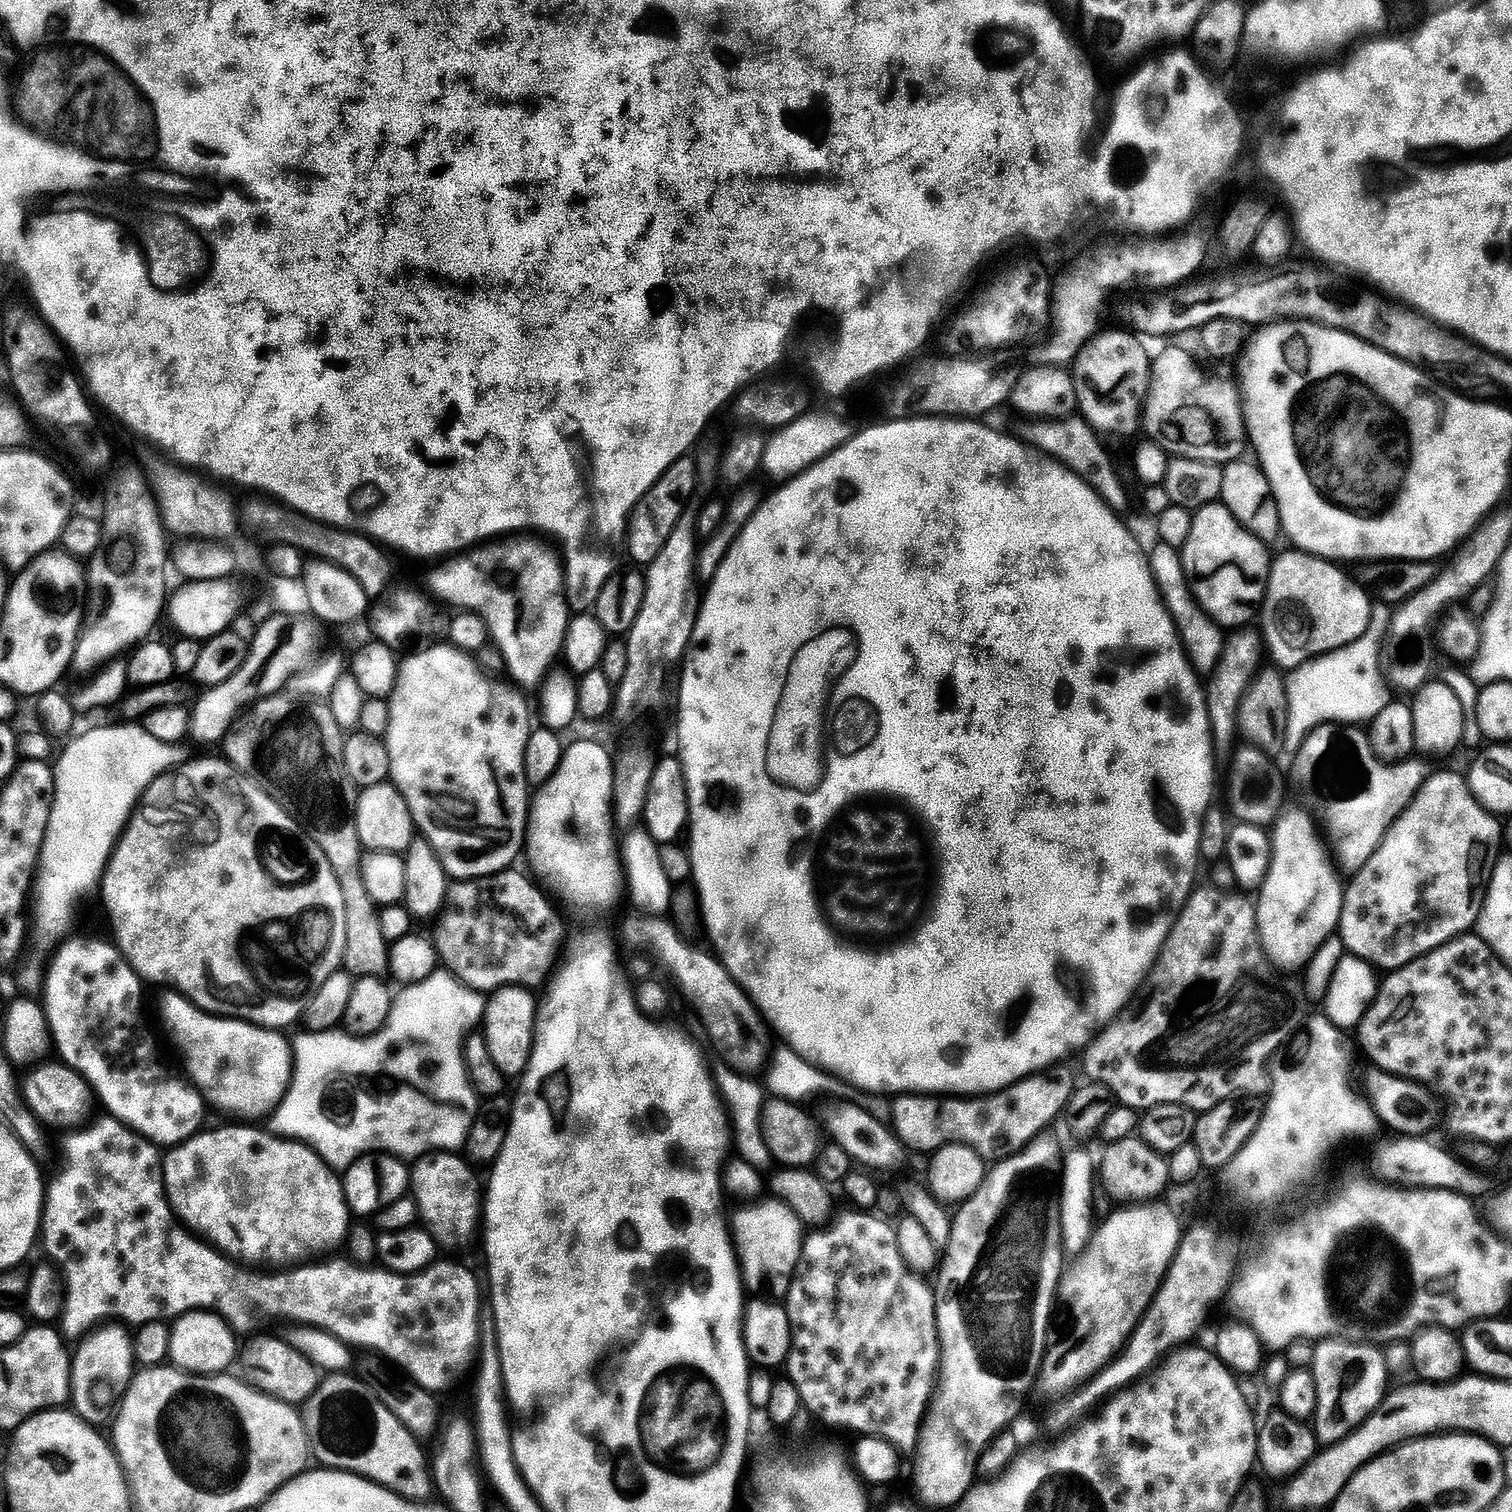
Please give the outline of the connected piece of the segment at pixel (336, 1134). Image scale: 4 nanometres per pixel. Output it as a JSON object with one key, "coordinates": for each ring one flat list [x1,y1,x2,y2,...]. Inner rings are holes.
{"coordinates":[[437,970,432,976,417,984,410,984,401,987,395,993,390,1018,386,1026,382,1026,380,1032,372,1036,350,1036,341,1035,337,1044,320,1044,321,1037,315,1032,301,1031,301,1036,291,1041,292,1047,292,1082,284,1095,284,1100,278,1105,276,1111,271,1113,271,1131,285,1140,298,1140,308,1148,313,1148,333,1170,346,1170,354,1161,361,1156,369,1154,387,1154,399,1156,405,1162,415,1162,421,1156,434,1152,456,1152,463,1149,468,1143,468,1136,471,1133,472,1124,478,1115,476,1100,478,1093,472,1087,472,1078,468,1074,468,1065,464,1063,464,1045,466,1037,472,1028,481,1023,484,1018,484,1005,486,1003,485,993,476,992,468,988,457,976,447,970]]}

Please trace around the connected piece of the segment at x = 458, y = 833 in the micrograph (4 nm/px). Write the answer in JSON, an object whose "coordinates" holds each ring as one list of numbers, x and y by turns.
{"coordinates":[[447,642,433,643,433,648,425,652,416,652,399,661,396,683,391,685,392,697,387,697,389,708,388,730,382,739,388,747,390,756,390,770,388,771,391,783,406,798,406,806,410,806,410,814,416,823,419,835,423,837,433,854,441,862,441,866,453,881,481,880,487,876,497,876,499,872,507,872,513,867,516,855,521,855,522,845,526,840,526,825,530,807,530,785,524,777,524,758,526,756,526,742,534,731,534,714,519,700,517,689,511,683,503,684,500,680,491,680,486,673,480,672,473,657,465,652,463,647,453,646]]}

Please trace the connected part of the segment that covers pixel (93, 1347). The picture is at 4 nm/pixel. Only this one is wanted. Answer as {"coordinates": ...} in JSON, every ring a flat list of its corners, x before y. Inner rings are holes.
{"coordinates":[[104,1322,79,1341,77,1348,80,1349,75,1349,72,1357,70,1404,76,1415,81,1416,87,1424,104,1426,113,1419,120,1399,134,1378,132,1368,137,1367,132,1355,132,1339,133,1333,123,1323]]}

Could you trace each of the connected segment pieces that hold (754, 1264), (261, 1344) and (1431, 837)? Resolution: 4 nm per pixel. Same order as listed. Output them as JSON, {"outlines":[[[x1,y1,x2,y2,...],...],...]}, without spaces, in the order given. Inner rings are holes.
{"outlines":[[[775,1198,748,1202,730,1216,730,1231,745,1289,752,1294,772,1294,768,1292,787,1289,804,1251,806,1225,798,1213]],[[253,1335,251,1338,243,1341,242,1347,238,1352,239,1367,244,1367,242,1371,243,1379,247,1380,252,1387,265,1392,268,1396,278,1398,282,1402,293,1406,303,1405,316,1394,322,1379,322,1373,316,1365,310,1362,310,1358,306,1358,302,1354,298,1354,298,1350,294,1350,294,1346,290,1346,279,1335,276,1336,260,1336]],[[1436,772,1429,775,1428,780,1424,783,1422,790,1412,799,1412,805,1404,811,1403,815,1396,820,1394,826,1389,830,1382,846,1370,858,1370,862,1365,868,1361,868,1355,873,1353,884,1349,885,1344,896,1344,910,1340,919,1338,929,1338,940,1345,944,1347,951,1359,960,1364,960,1367,964,1372,965,1377,970,1383,970,1391,974,1397,972,1399,968,1404,968,1416,960,1429,956,1434,950,1438,950,1444,944,1449,944,1451,940,1456,940,1459,936,1469,935,1475,929,1476,923,1480,921,1480,912,1484,909,1485,897,1490,885,1494,871,1494,861,1497,859,1496,847,1500,844,1500,824,1493,813,1487,812,1479,802,1474,798,1470,790,1467,779,1456,772]]]}

